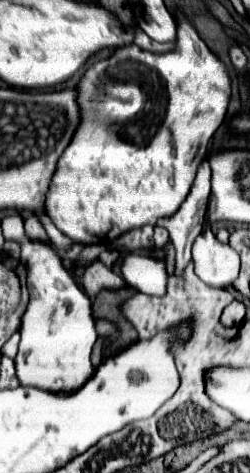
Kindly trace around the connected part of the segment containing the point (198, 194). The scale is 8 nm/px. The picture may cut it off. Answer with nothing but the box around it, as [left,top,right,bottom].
[161,161,211,275]

